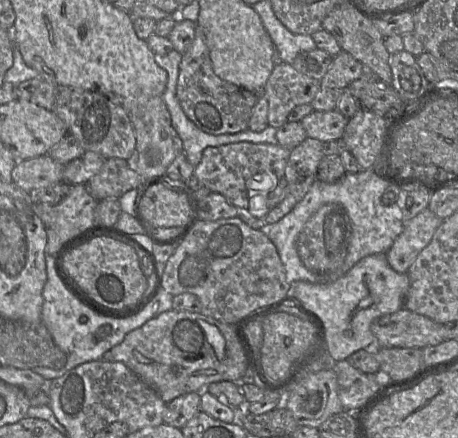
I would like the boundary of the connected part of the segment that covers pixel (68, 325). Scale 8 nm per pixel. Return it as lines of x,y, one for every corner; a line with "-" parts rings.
46,254
45,260
47,279
42,290
41,322
51,334
56,346
66,355
66,364
60,369
33,368
33,372
41,375
47,381
63,376
67,371
80,364
100,360
105,352
121,343
127,333
172,309
173,296
162,288
144,310
135,316
124,319
103,316
86,305
63,281
58,272
57,255

